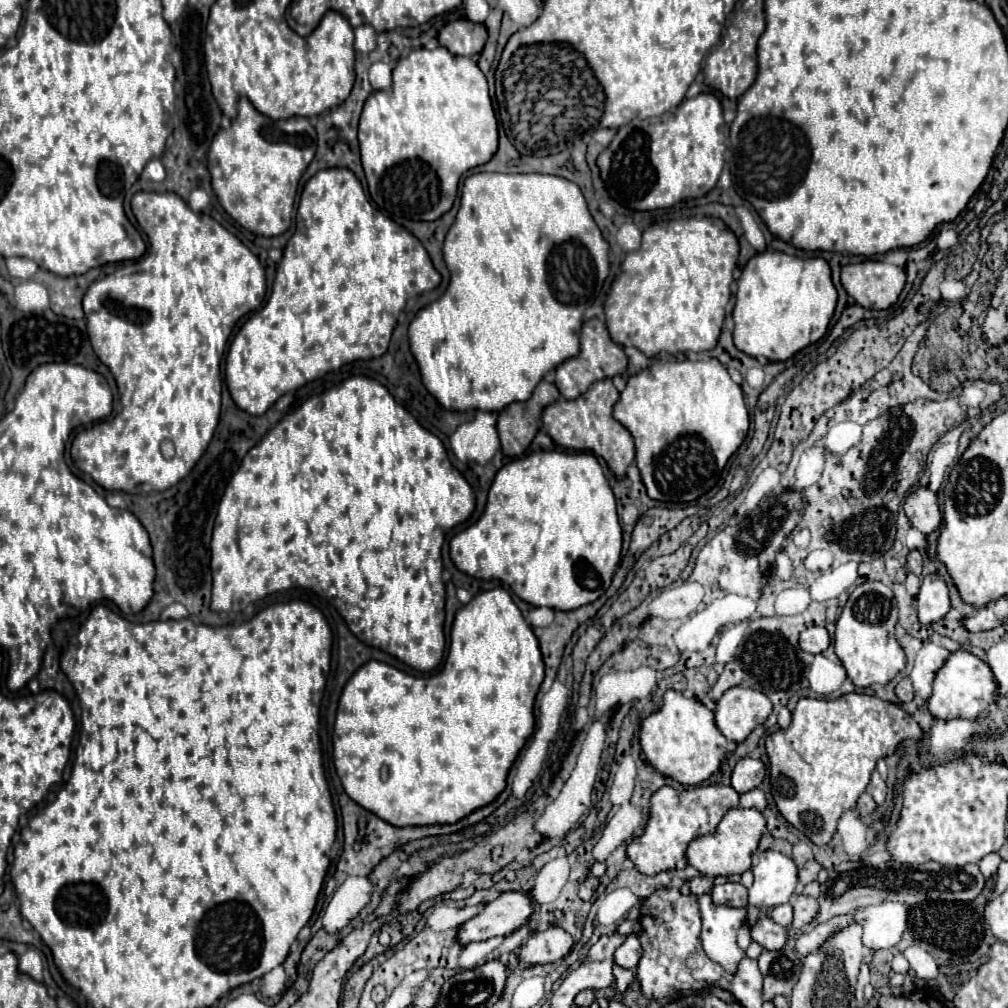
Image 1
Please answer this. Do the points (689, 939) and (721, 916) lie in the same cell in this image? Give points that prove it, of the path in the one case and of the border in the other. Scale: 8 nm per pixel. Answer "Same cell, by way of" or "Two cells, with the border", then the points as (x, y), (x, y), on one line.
Two cells, with the border (698, 896), (699, 911), (702, 919), (701, 941), (703, 949), (713, 961), (719, 963), (727, 973), (733, 975)

